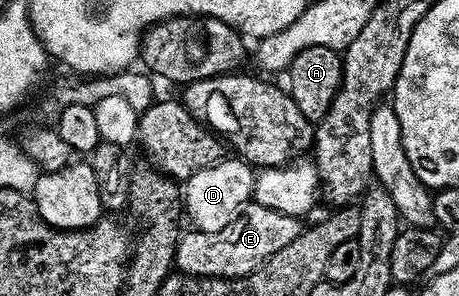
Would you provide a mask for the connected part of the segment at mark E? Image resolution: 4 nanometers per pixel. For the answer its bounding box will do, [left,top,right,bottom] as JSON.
[174,203,305,277]

